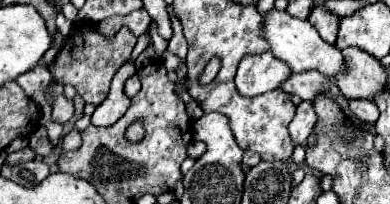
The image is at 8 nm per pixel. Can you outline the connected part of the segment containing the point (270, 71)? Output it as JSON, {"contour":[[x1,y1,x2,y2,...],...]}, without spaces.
{"contour":[[271,52,247,54,239,62,235,84,241,96,253,98,281,88,289,74,291,68,287,68,287,64,283,64,283,60,277,60]]}

